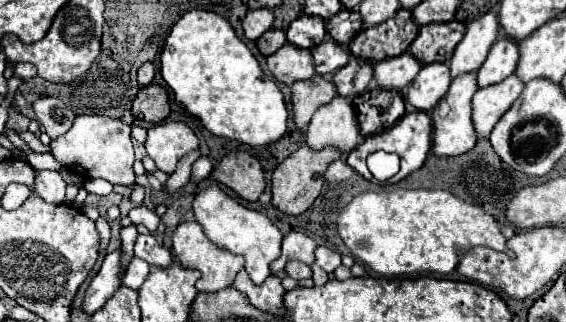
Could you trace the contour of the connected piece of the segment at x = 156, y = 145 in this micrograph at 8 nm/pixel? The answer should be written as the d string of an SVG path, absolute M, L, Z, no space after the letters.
M163 122L149 128L145 142L149 158L165 174L171 174L177 162L185 154L193 152L197 146L199 146L197 136L183 122Z

